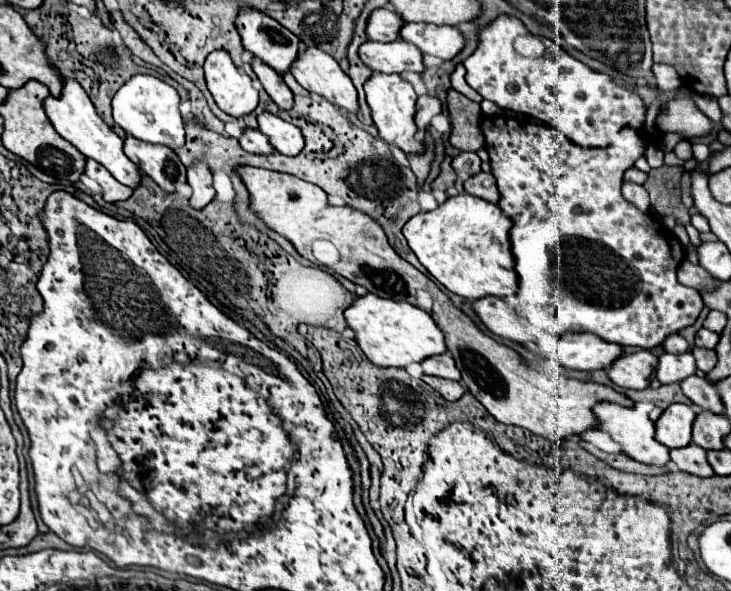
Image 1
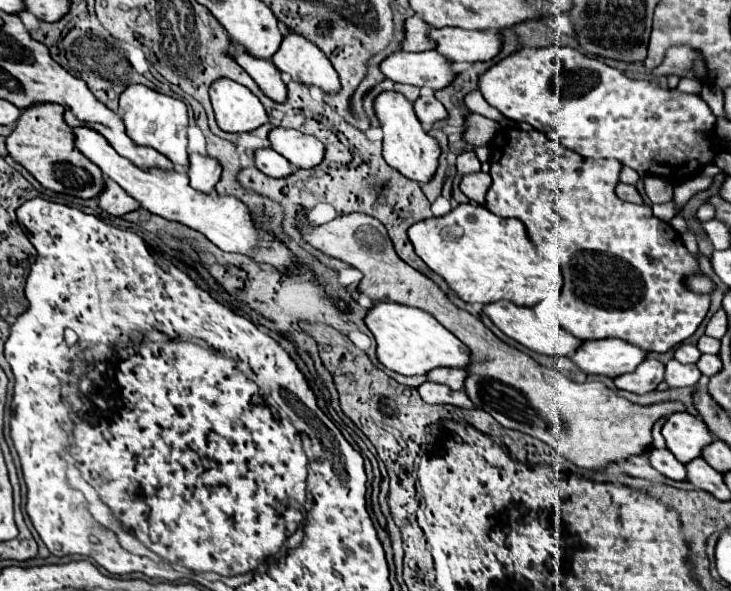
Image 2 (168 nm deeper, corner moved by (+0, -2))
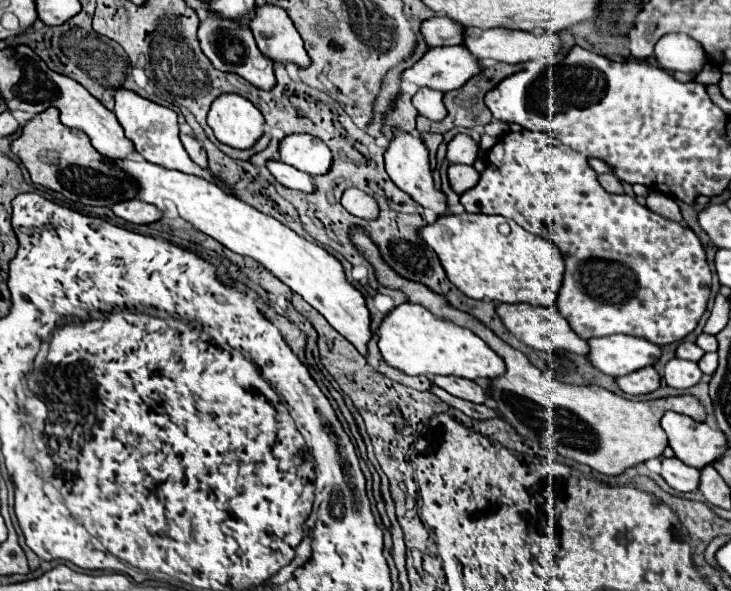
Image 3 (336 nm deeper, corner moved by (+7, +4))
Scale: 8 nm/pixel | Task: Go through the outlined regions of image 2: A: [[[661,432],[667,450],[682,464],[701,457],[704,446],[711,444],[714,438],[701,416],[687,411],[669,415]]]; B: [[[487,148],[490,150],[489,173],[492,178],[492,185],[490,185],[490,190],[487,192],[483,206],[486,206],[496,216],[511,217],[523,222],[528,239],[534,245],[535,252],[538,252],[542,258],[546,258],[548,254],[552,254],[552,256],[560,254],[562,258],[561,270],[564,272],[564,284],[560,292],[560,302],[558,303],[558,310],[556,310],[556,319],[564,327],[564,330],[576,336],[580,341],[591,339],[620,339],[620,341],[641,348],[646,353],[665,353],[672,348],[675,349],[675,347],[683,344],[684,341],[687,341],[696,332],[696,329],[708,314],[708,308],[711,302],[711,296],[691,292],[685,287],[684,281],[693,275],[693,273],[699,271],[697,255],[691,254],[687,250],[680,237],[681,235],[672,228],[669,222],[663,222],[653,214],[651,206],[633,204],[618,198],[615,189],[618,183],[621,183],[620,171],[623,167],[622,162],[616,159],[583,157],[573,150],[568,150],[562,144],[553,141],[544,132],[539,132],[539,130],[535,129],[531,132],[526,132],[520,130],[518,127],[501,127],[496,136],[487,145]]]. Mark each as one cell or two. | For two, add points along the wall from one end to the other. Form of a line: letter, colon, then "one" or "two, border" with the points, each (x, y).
A: one
B: one

